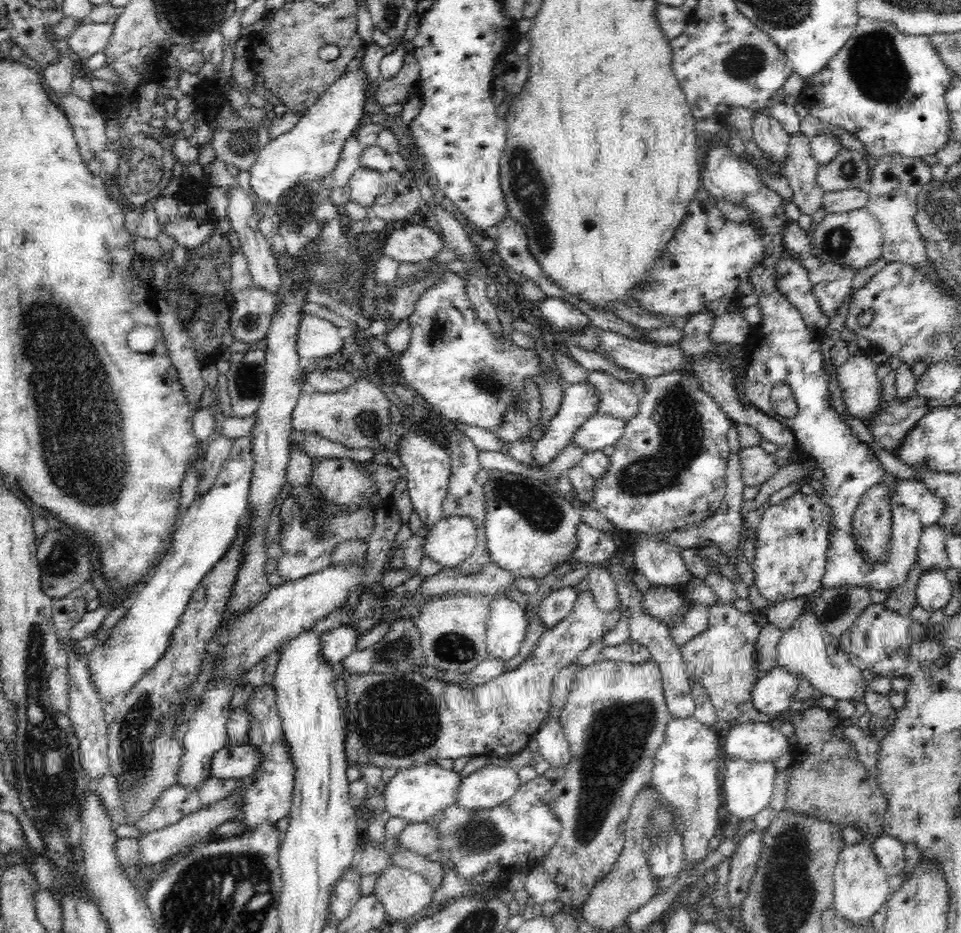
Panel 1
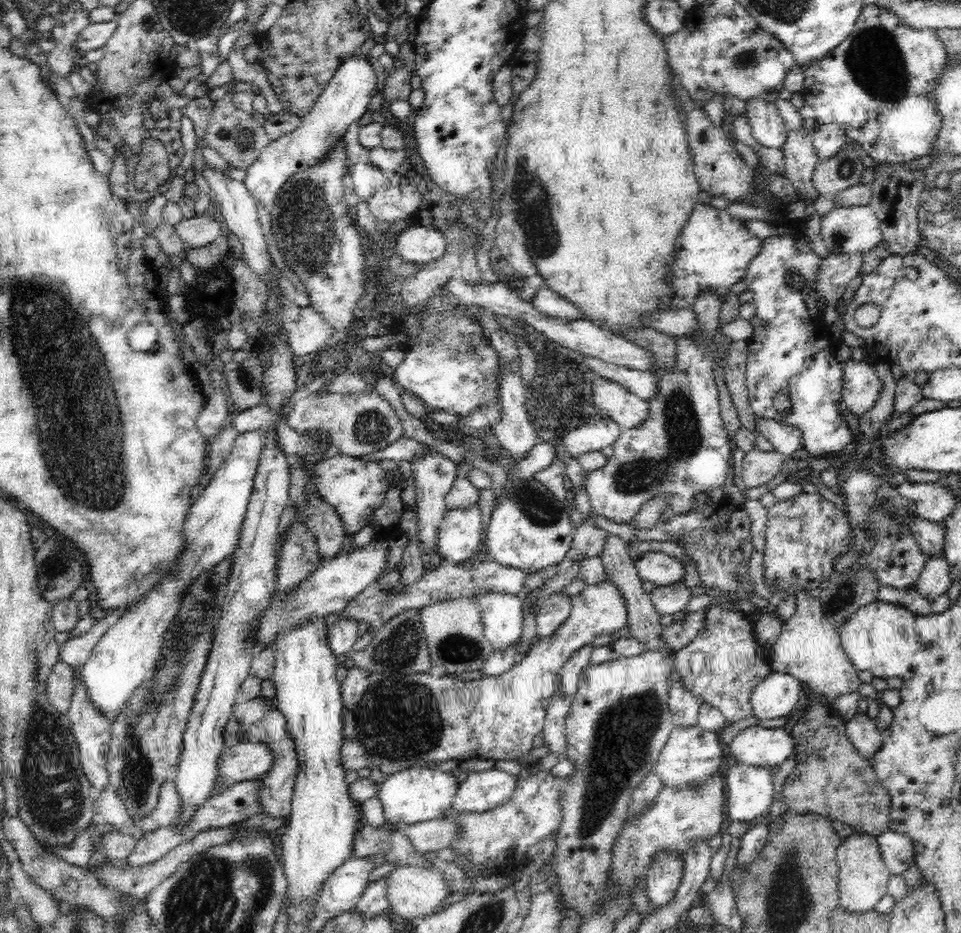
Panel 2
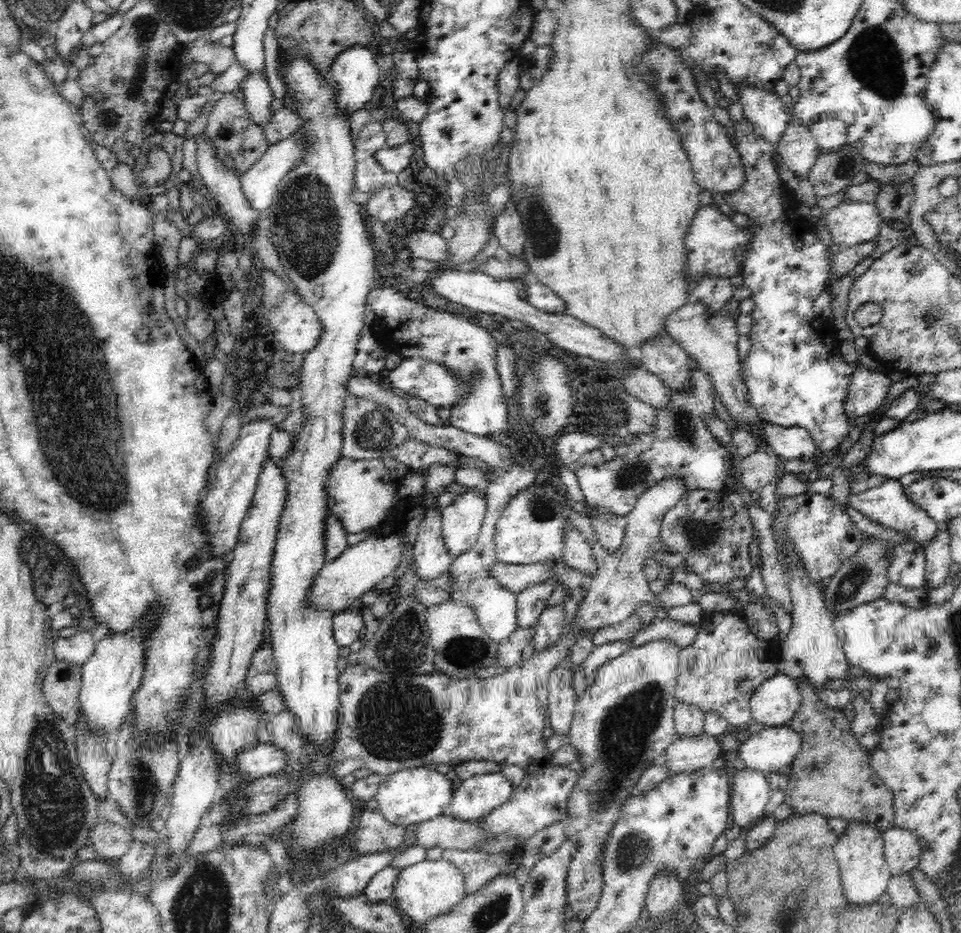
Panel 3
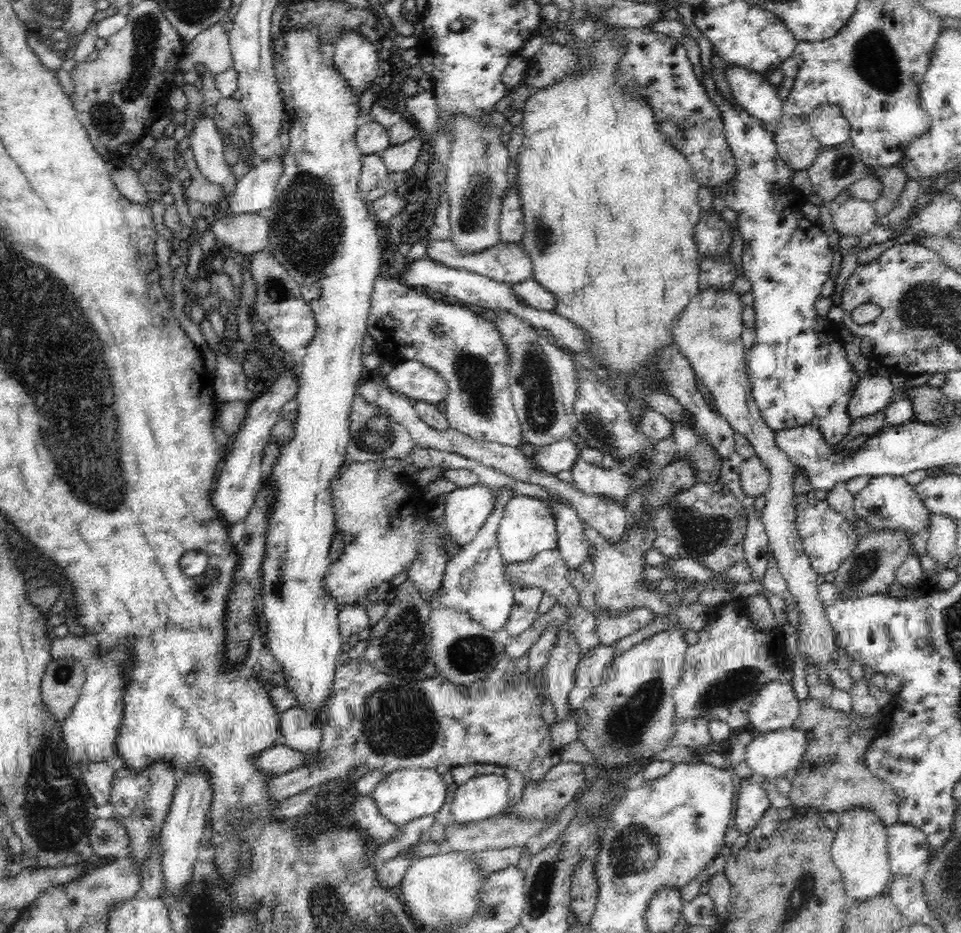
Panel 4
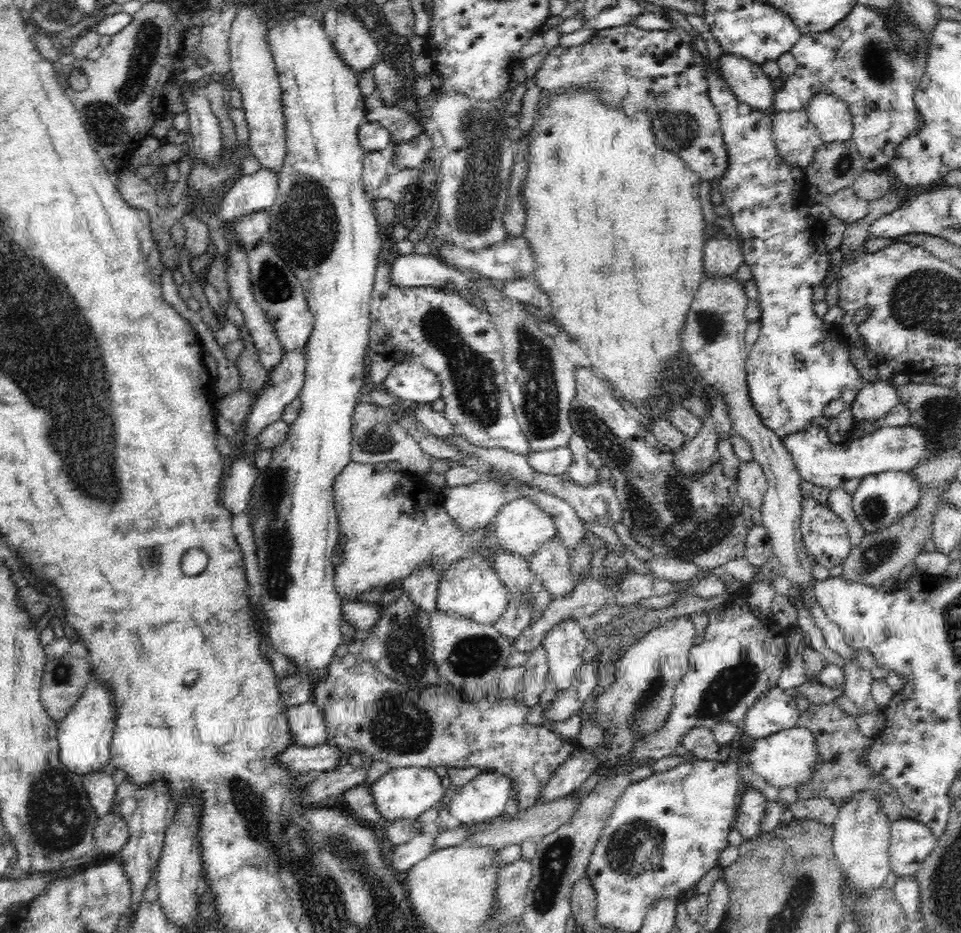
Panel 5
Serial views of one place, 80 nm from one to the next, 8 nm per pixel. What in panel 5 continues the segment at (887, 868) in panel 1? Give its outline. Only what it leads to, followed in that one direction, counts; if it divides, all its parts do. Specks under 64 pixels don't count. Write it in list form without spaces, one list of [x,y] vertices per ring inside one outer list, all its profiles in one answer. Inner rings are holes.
[[[914,819],[891,822],[889,859],[898,877],[914,875],[934,850],[937,840],[928,826]]]

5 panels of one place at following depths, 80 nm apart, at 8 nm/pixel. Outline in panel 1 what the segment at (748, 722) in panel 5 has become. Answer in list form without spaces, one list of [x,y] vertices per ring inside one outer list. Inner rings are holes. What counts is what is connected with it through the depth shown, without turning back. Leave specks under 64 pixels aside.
[[[782,667],[768,670],[768,673],[758,678],[751,692],[753,708],[772,717],[787,710],[795,701],[798,678]]]

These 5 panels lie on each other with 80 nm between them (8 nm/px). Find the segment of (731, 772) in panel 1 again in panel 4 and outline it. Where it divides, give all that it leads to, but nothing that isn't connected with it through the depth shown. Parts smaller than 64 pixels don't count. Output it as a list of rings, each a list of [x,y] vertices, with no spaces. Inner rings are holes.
[[[755,774],[747,781],[742,780],[736,798],[734,826],[741,834],[749,834],[771,806],[766,791],[762,788],[763,779]]]

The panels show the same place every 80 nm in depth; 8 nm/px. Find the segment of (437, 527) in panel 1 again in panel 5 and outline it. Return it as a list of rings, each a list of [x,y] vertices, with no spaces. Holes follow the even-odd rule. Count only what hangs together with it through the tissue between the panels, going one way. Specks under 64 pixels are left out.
[[[478,479],[466,486],[442,490],[442,504],[454,525],[462,531],[475,531],[488,525],[507,503],[502,483]]]

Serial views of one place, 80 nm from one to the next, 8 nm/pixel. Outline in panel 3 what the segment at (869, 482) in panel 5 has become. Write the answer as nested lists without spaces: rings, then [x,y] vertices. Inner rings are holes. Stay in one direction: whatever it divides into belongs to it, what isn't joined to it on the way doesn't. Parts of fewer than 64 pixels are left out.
[[[880,479],[876,480],[872,487],[864,492],[848,496],[848,502],[852,508],[858,510],[876,524],[881,524],[886,528],[893,528],[899,533],[907,535],[910,539],[925,547],[936,534],[939,522],[928,516],[928,513],[920,509],[916,503],[908,499],[904,487],[900,481],[896,479]]]

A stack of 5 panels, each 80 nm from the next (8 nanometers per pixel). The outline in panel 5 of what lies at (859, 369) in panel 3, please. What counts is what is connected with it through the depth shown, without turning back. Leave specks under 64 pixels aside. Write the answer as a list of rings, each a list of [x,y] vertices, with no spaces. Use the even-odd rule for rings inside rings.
[[[886,381],[865,383],[852,402],[852,414],[857,422],[880,422],[885,424],[885,416],[900,403],[898,392]]]

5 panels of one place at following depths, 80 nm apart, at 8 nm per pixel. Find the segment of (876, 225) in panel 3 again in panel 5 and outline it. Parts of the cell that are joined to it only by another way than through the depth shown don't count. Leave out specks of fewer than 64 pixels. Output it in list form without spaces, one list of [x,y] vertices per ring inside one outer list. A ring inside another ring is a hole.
[[[851,186],[831,194],[824,203],[829,207],[832,217],[840,218],[846,224],[864,218],[869,209],[869,201],[858,198]]]

